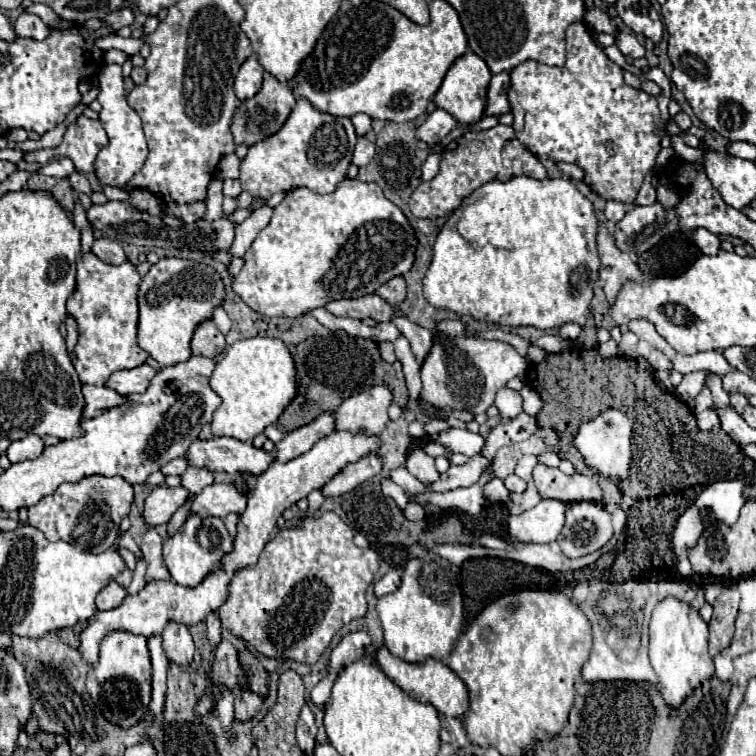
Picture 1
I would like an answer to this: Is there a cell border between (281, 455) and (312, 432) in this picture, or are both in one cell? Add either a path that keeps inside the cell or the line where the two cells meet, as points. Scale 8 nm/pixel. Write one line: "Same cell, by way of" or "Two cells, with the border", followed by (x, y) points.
Same cell, by way of (293, 439)

